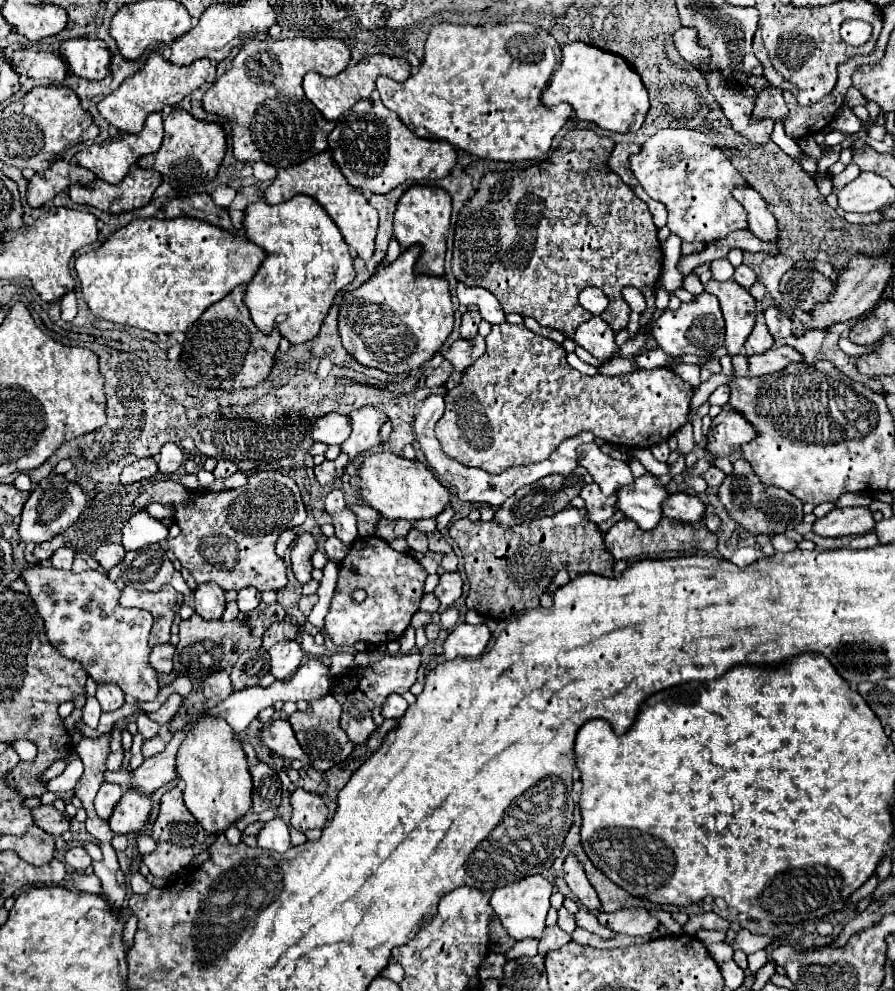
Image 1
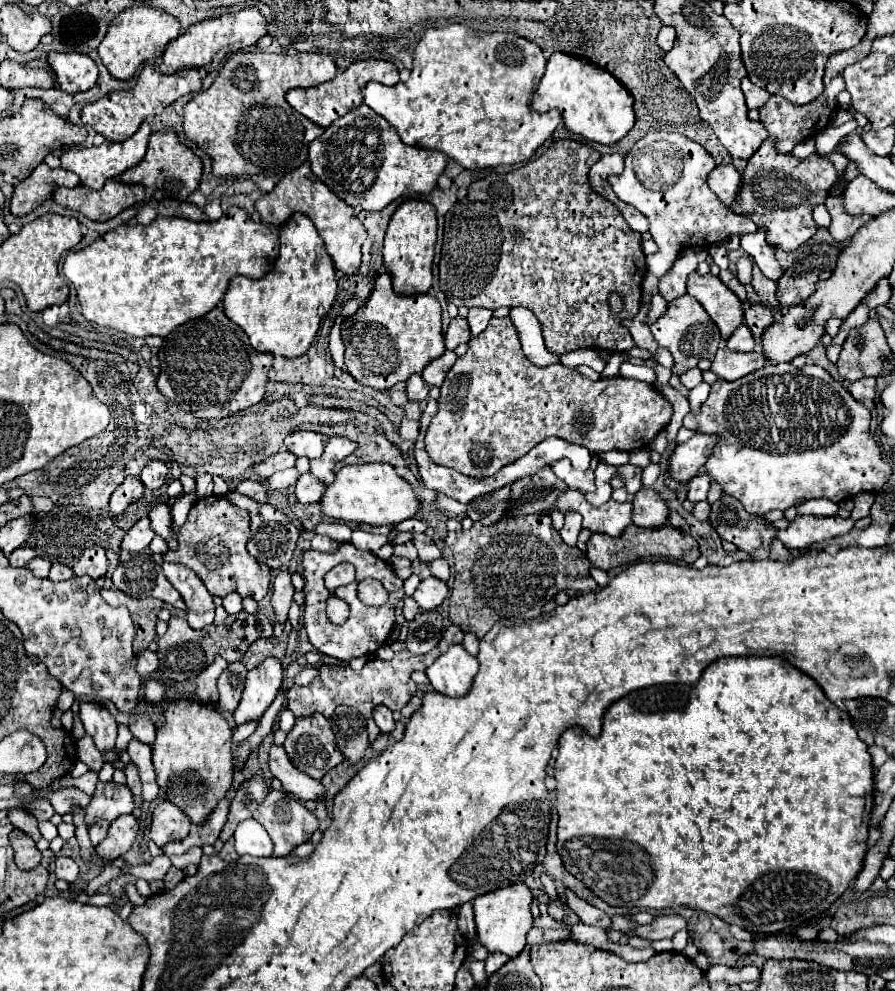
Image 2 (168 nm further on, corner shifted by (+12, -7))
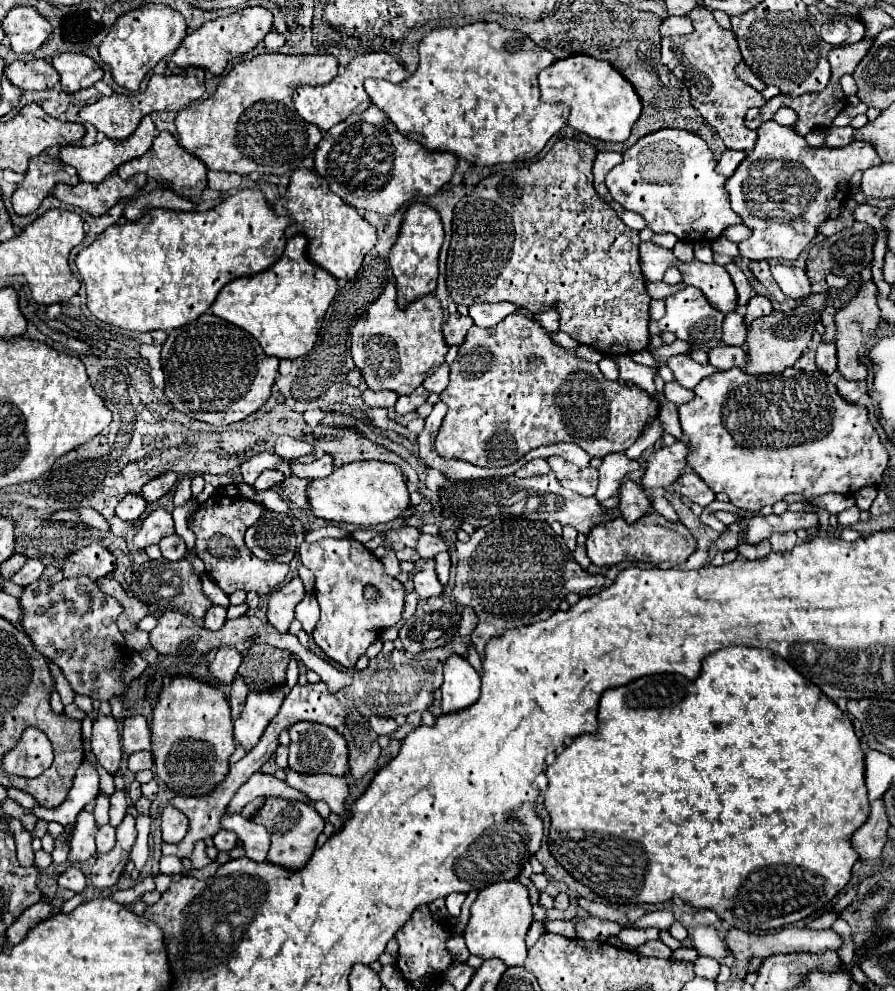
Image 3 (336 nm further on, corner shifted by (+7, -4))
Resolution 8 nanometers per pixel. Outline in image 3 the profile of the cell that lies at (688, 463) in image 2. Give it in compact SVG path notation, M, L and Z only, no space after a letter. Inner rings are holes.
M674 442L672 446L654 450L648 456L648 466L642 476L640 486L644 490L668 488L680 478L680 470L688 466L686 456L688 456L688 444L684 442Z

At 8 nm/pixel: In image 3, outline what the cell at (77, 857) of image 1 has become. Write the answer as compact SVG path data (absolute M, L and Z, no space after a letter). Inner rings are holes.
M70 866L70 868L66 868L66 870L58 876L58 886L68 888L68 890L80 894L80 892L84 892L84 888L86 888L86 878L84 878L84 874L82 874L76 866Z

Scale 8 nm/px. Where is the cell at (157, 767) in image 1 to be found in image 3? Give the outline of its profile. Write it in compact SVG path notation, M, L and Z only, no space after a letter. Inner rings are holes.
M82 810L76 820L76 830L70 840L70 852L68 852L68 862L86 862L96 854L96 824L92 812Z

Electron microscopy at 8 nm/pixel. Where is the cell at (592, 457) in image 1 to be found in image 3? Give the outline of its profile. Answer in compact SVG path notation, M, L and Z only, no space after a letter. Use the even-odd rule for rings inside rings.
M550 456L550 458L546 458L546 462L564 488L568 488L572 492L580 492L580 496L596 494L596 488L598 488L598 470L596 468L592 468L592 466L578 468L560 456Z

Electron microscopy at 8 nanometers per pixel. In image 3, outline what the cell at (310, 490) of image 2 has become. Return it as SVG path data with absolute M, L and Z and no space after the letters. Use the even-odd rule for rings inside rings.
M288 476L288 478L282 482L282 492L284 492L284 494L288 496L288 500L294 502L298 508L308 508L306 486L308 486L308 480L300 480L300 478Z

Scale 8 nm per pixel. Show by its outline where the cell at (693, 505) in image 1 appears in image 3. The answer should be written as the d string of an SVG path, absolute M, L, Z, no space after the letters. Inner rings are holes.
M624 480L618 498L620 498L618 510L628 524L634 524L640 516L650 512L650 496L644 488L640 488L640 484Z

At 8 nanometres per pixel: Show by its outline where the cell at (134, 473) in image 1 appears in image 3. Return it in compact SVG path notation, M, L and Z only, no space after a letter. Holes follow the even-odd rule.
M128 494L120 504L116 506L116 516L128 524L134 524L146 510L146 502L138 494Z

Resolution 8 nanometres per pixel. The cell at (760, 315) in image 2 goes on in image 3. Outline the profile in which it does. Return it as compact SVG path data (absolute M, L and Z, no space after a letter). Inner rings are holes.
M754 296L748 300L746 304L746 316L744 316L744 322L746 324L752 324L752 320L760 318L760 316L768 316L772 312L772 304L766 296Z

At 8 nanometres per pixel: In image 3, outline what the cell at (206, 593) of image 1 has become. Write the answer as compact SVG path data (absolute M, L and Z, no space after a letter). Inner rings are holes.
M212 606L204 616L204 626L208 630L220 630L224 622L226 622L226 608L222 606Z

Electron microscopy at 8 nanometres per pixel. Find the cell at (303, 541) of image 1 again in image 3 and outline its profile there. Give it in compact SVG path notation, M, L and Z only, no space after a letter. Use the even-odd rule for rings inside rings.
M292 578L284 588L276 590L270 596L268 604L268 622L278 632L288 632L290 622L294 620L294 608L304 598L304 586L300 578Z

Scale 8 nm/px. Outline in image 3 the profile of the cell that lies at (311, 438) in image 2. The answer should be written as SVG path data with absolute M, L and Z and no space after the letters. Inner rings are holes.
M280 436L280 438L276 440L272 452L274 452L276 456L280 456L282 460L290 462L290 460L296 460L296 458L302 458L302 456L312 454L312 452L314 452L314 446L310 446L308 442L290 438L290 436Z

